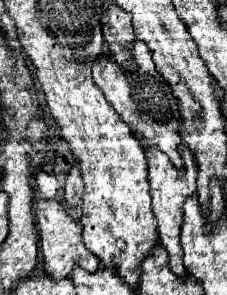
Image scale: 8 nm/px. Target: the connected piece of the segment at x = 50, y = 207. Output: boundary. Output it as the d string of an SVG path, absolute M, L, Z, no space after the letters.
M44 199L36 203L36 221L40 231L40 251L44 257L44 269L46 275L52 279L66 279L72 275L72 269L80 265L86 271L98 271L100 261L94 253L90 253L82 243L82 227L68 215L64 203L58 203L56 199Z

